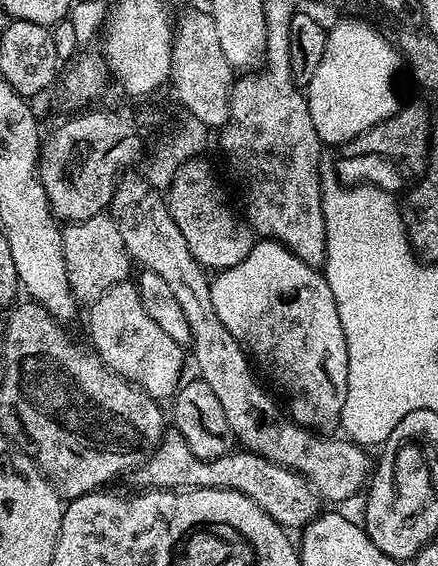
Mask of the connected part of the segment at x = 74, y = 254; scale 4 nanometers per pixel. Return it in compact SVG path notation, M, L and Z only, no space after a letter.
M110 214L91 217L87 222L68 224L63 230L62 248L71 293L78 302L95 302L106 289L130 278L133 260L127 254L121 233Z

